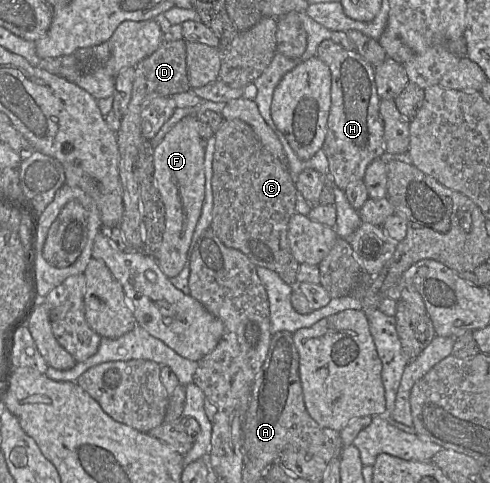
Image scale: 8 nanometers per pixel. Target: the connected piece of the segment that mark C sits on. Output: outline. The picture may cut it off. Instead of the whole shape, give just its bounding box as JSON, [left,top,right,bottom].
[211,119,300,287]

